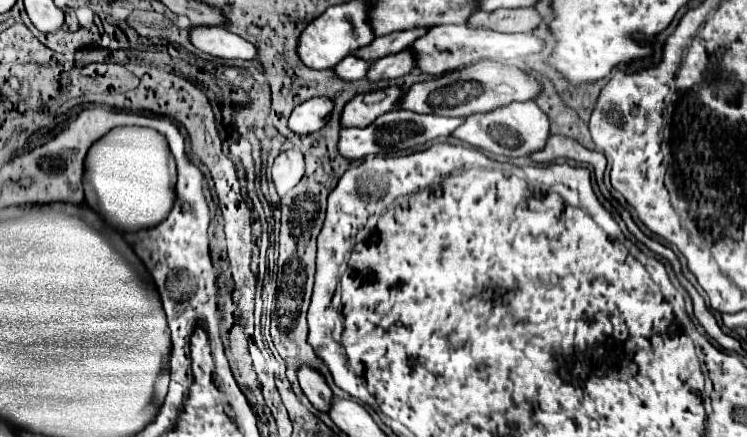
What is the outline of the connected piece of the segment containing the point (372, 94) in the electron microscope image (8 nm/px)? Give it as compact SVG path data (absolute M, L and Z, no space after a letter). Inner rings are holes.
M386 87L382 91L368 91L360 93L352 101L348 101L342 109L342 127L366 127L382 113L388 113L396 107L398 97L402 97L400 87ZM378 93L384 93L380 97Z

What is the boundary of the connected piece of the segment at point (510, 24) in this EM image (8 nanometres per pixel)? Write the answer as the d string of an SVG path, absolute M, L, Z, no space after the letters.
M496 9L496 11L474 11L474 15L468 17L466 25L482 25L488 29L498 31L530 31L540 23L540 17L532 9Z

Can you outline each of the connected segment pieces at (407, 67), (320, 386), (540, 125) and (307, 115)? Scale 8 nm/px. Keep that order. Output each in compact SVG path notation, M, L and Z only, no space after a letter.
M404 49L400 53L394 53L394 55L386 55L378 61L374 61L370 65L370 73L366 73L366 79L370 83L378 83L378 81L388 81L388 79L396 79L396 77L402 77L406 73L410 73L414 69L414 53Z
M300 365L298 367L298 381L300 381L300 387L302 387L304 395L310 399L310 403L318 411L330 409L332 391L326 385L326 379L322 379L322 375L318 371L310 369L310 365Z
M516 101L504 105L502 109L494 109L490 113L472 113L470 117L464 117L464 123L452 133L452 137L494 155L522 157L528 155L530 151L544 147L548 137L548 117L544 111L538 109L534 101L524 101L524 103Z
M328 97L308 99L302 105L298 105L294 113L290 113L288 129L296 135L310 135L322 129L322 125L326 125L330 111L332 111L332 101Z

